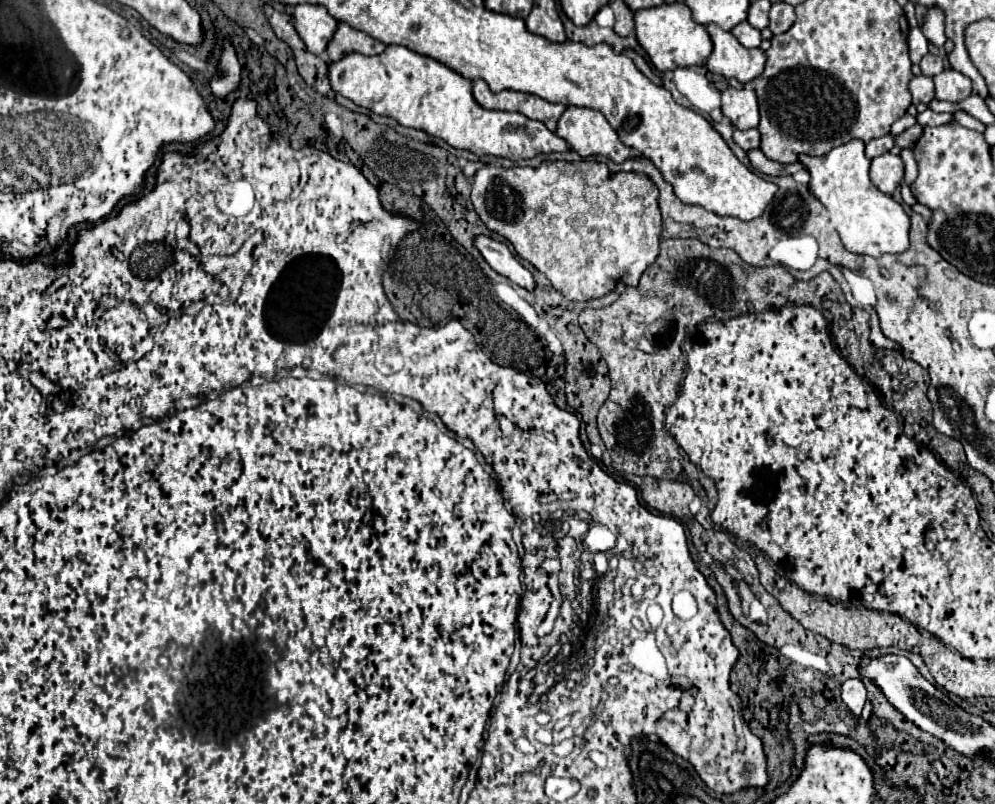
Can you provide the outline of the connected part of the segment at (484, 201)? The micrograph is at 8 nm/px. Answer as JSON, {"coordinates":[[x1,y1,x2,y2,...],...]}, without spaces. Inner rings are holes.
{"coordinates":[[546,161,540,167,494,167,486,165,474,175,472,203,482,223,508,239,516,253,548,277,552,287,570,301,590,301,614,291,618,283,636,285,640,275,660,253,662,215,658,209,658,187,642,173,612,173,606,163]]}

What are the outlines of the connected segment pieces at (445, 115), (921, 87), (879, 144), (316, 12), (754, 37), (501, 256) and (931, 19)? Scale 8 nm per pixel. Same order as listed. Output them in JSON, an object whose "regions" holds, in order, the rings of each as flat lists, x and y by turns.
{"regions":[[[388,45,384,53,366,57,362,53,346,53,342,59,328,63,328,79,330,85,334,87,336,93,342,97,354,101,360,107,370,109,376,115,392,117,404,127,414,127,420,131,426,131,432,137,444,139,448,145,456,149,470,151,474,155,496,155,496,157,506,157,512,161,518,159,532,159,540,153,552,153,552,151,566,151,568,145,562,137,556,133,550,133,544,123,532,121,520,113,506,113,506,111,488,111,482,109,474,95,472,95,472,81,458,75,456,71,448,69,446,65,438,63,436,59,418,55,402,45]],[[916,75,910,79,908,83,910,95,912,95,912,103,928,103,934,99,934,81,926,75]],[[884,135,878,139,872,139,870,143,866,143,866,157,874,159,882,153,888,153,894,147,894,135]],[[308,3,296,5,292,19,294,29,298,31,298,37,304,41,306,49,314,55,320,55,336,31,336,19,330,17,322,5]],[[742,21,742,23,738,23,734,29,732,29,732,35,744,45,744,47,748,47,748,49,752,49,752,47,760,47,760,31,758,29,754,29,748,21]],[[480,235,480,237,476,237,474,245,478,247,478,251,482,253,482,257,488,261,488,265,490,265,496,273,508,277,510,281,518,283,518,285,524,287,526,291,532,291,532,289,534,289,536,283,534,283,534,279,532,279,532,273,530,273,526,267,522,267,522,265,514,259,514,255,510,253,510,249,508,249,504,243]],[[932,7,932,9,926,11,922,33,936,47,942,47,946,43,946,35,944,35,944,11,942,9]]]}

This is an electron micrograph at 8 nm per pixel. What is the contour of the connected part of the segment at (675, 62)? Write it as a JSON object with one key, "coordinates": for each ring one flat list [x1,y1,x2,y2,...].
{"coordinates":[[682,1,636,11,634,31,636,31,638,43,644,47,652,65,658,71,674,71,678,67,704,65,704,61,712,53,712,41,710,41,710,35,706,33,706,27,692,21,690,9]]}

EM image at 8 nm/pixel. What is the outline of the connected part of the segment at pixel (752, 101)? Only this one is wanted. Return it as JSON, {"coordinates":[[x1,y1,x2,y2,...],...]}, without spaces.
{"coordinates":[[748,85,744,89,728,87,722,91,722,113,732,121,736,129,758,127,758,103,754,89]]}

